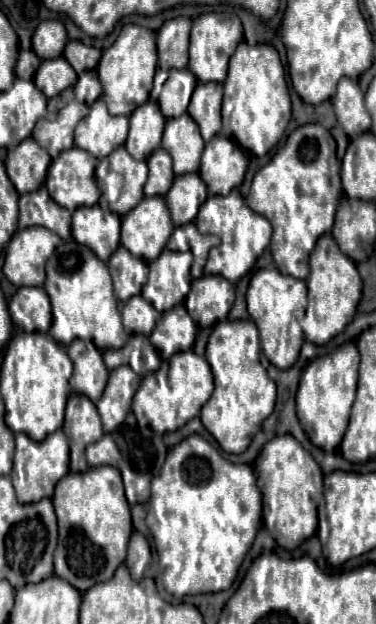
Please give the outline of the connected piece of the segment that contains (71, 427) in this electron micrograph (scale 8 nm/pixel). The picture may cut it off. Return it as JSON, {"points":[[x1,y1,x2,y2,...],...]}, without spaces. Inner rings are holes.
{"points":[[71,394,67,400,63,430,71,442,71,472,89,470,85,462,85,446,103,436,95,404,81,394]]}

